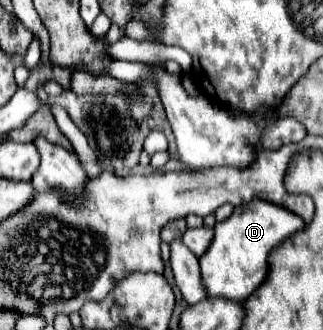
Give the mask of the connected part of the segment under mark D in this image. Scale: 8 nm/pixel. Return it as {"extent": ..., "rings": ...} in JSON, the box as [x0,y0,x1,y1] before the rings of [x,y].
{"extent":[199,199,305,301],"rings":[[[261,199],[247,203],[243,209],[237,209],[227,221],[217,223],[213,243],[199,259],[203,269],[203,285],[209,291],[207,295],[245,301],[265,281],[269,273],[269,253],[303,227],[305,223],[299,215]]]}

